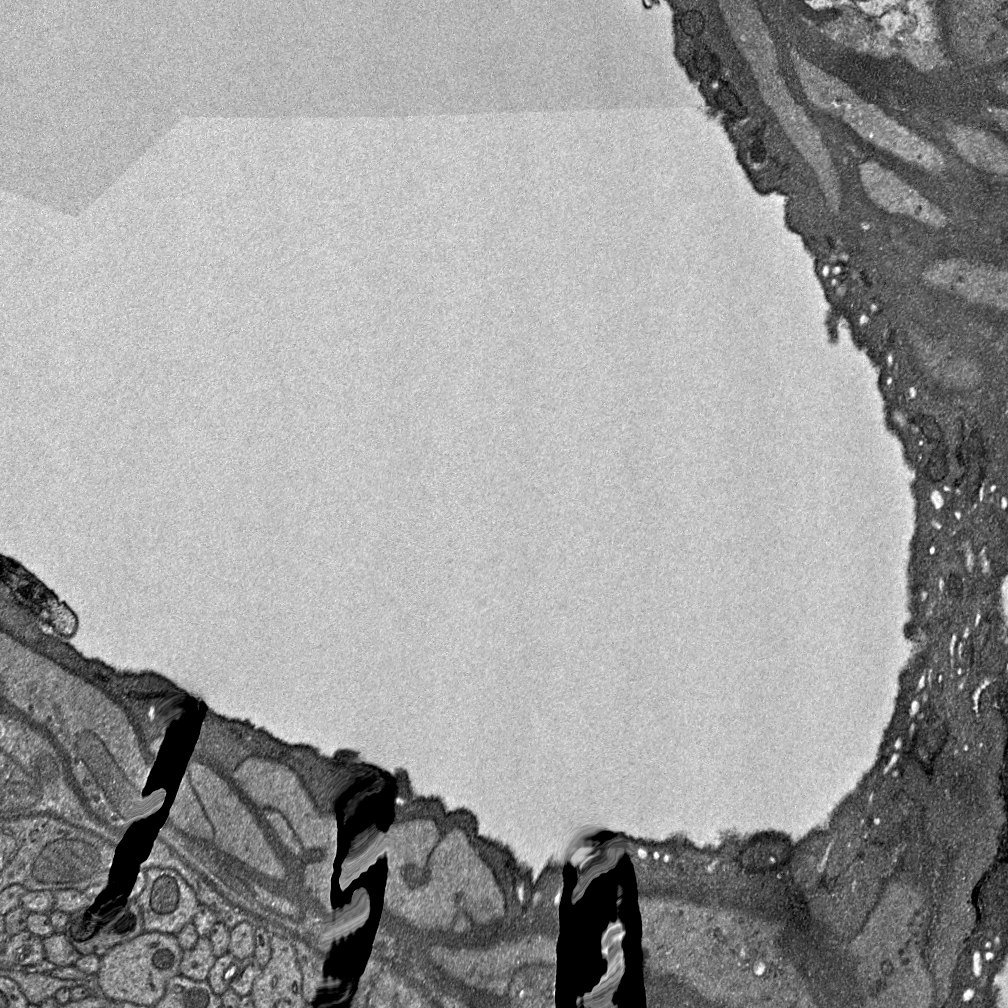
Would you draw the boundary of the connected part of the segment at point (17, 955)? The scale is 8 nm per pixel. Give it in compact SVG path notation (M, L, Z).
M28 930L11 936L2 953L15 966L35 966L46 962L43 938Z

